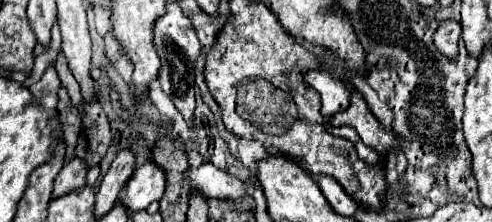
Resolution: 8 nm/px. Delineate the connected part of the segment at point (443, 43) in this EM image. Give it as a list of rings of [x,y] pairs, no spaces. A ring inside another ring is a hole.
[[[446,20],[440,24],[440,28],[436,30],[434,34],[434,44],[436,48],[448,56],[450,60],[456,60],[458,56],[458,40],[460,40],[460,34],[462,34],[462,28],[456,20]]]

